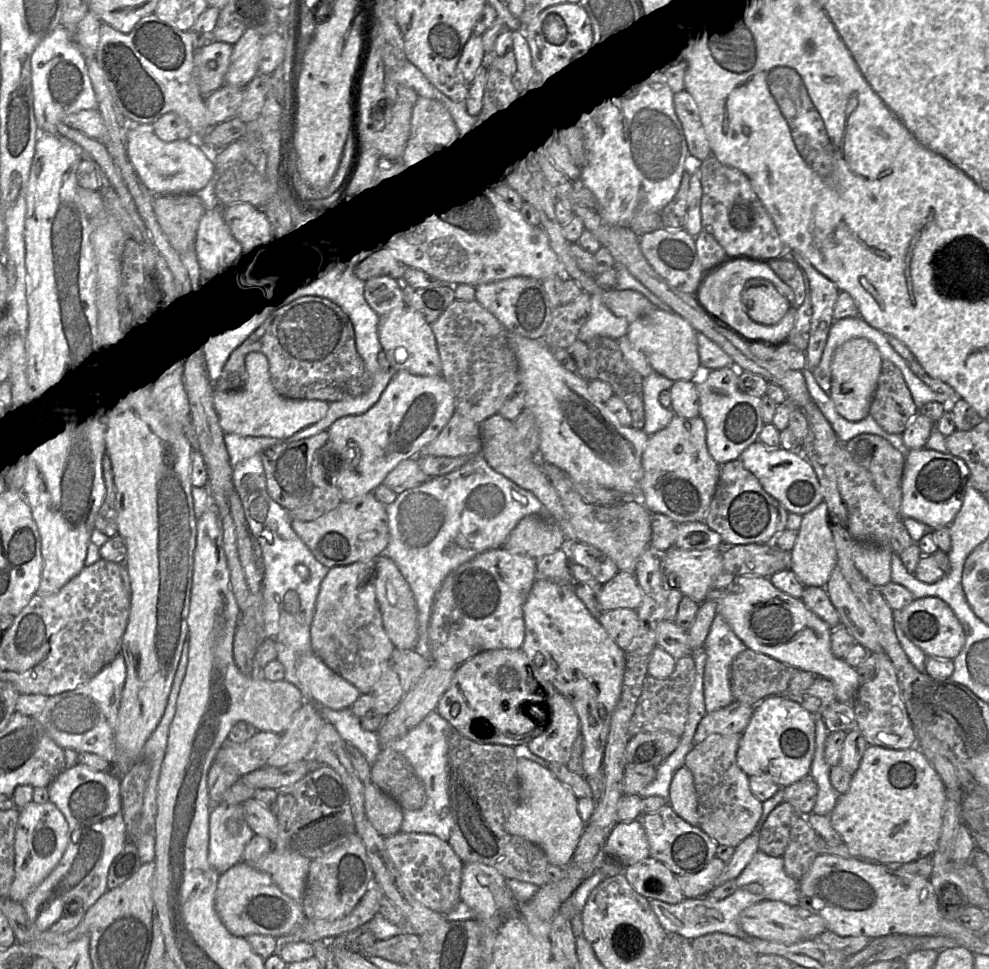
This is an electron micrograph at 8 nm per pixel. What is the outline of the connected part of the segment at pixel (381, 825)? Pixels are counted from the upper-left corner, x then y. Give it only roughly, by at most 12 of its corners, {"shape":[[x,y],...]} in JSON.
{"shape":[[372,781],[365,811],[384,837],[399,832],[402,807]]}

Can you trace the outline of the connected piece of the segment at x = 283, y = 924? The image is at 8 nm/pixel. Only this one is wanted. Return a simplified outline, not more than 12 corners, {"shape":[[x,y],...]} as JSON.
{"shape":[[244,860],[220,875],[227,930],[279,938],[306,919],[301,903]]}

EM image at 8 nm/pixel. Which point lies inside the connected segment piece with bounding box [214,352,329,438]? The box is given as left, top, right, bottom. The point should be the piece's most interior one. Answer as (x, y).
(256, 409)

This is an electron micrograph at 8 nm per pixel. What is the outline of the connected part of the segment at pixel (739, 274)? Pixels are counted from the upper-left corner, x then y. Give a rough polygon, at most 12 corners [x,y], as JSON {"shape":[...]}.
{"shape":[[727,256],[698,283],[701,303],[734,331],[778,346],[798,308],[774,325],[754,322],[741,293],[752,278],[789,290],[767,260]]}

